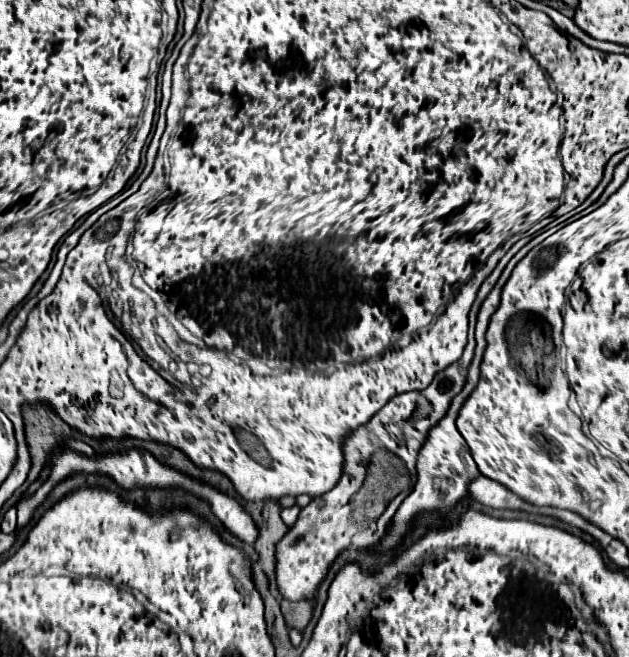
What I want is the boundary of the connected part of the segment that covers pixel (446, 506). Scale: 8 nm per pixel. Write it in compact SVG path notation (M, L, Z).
M492 290L490 298L484 302L484 310L480 312L480 318L478 318L478 324L476 324L476 354L474 354L474 360L468 368L468 378L466 378L466 384L462 388L460 394L454 396L454 400L450 402L450 408L446 412L446 416L430 430L424 446L420 448L420 454L418 454L418 464L416 464L416 470L418 470L418 480L416 480L416 486L412 490L412 494L402 502L402 506L398 508L394 520L392 520L392 528L388 532L388 536L384 538L382 542L382 550L390 550L394 548L402 538L404 534L408 532L410 528L410 520L412 516L416 516L418 512L422 510L440 510L442 514L448 514L458 500L462 500L468 492L468 484L480 476L472 456L470 456L470 450L466 446L466 442L462 440L460 432L456 430L456 424L454 420L458 418L458 410L460 406L464 404L464 400L470 396L470 392L476 388L478 384L478 378L480 378L480 362L482 362L482 354L484 354L484 348L486 348L486 340L484 340L484 334L486 334L486 328L488 328L488 320L492 316L492 312L496 310L496 290Z

